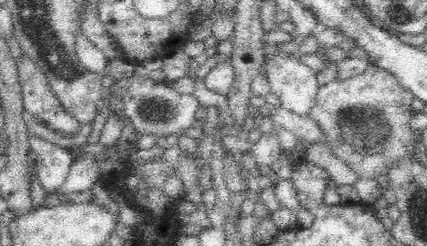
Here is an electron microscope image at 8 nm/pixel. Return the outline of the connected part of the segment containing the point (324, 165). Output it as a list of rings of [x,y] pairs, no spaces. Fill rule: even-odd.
[[[316,143],[316,145],[310,145],[310,149],[306,151],[306,159],[308,159],[308,165],[314,165],[322,171],[328,173],[328,179],[334,187],[354,187],[358,183],[358,177],[352,169],[348,169],[348,165],[340,163],[332,151],[324,145],[324,143]]]

